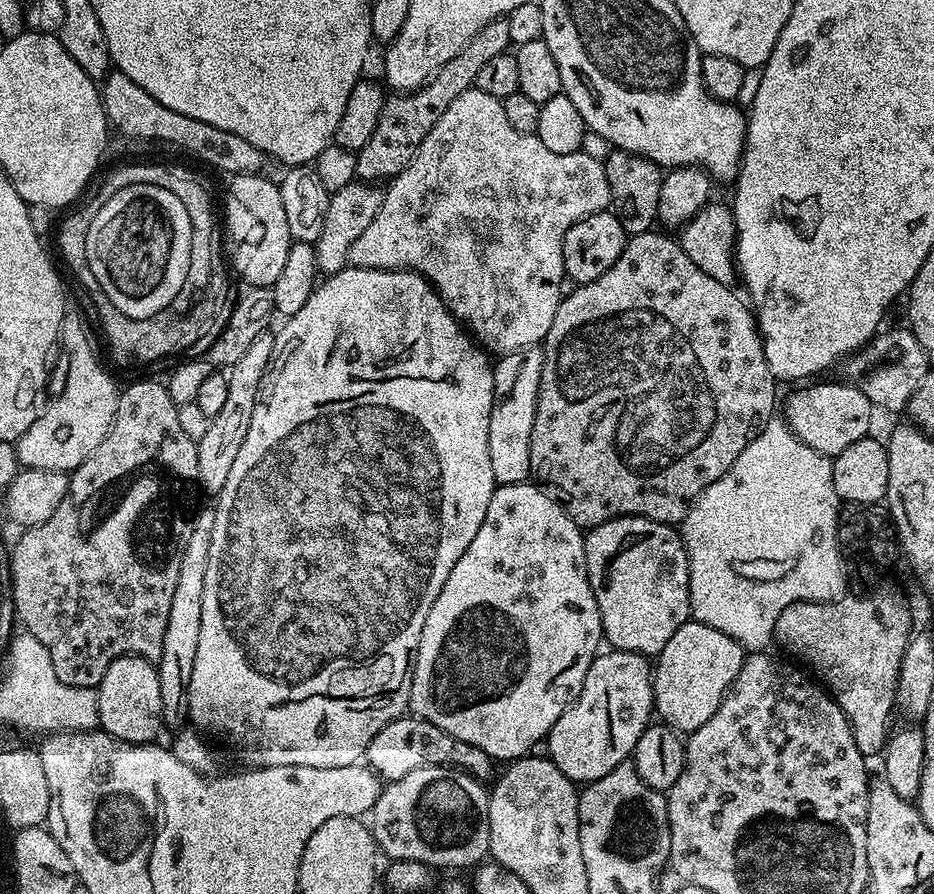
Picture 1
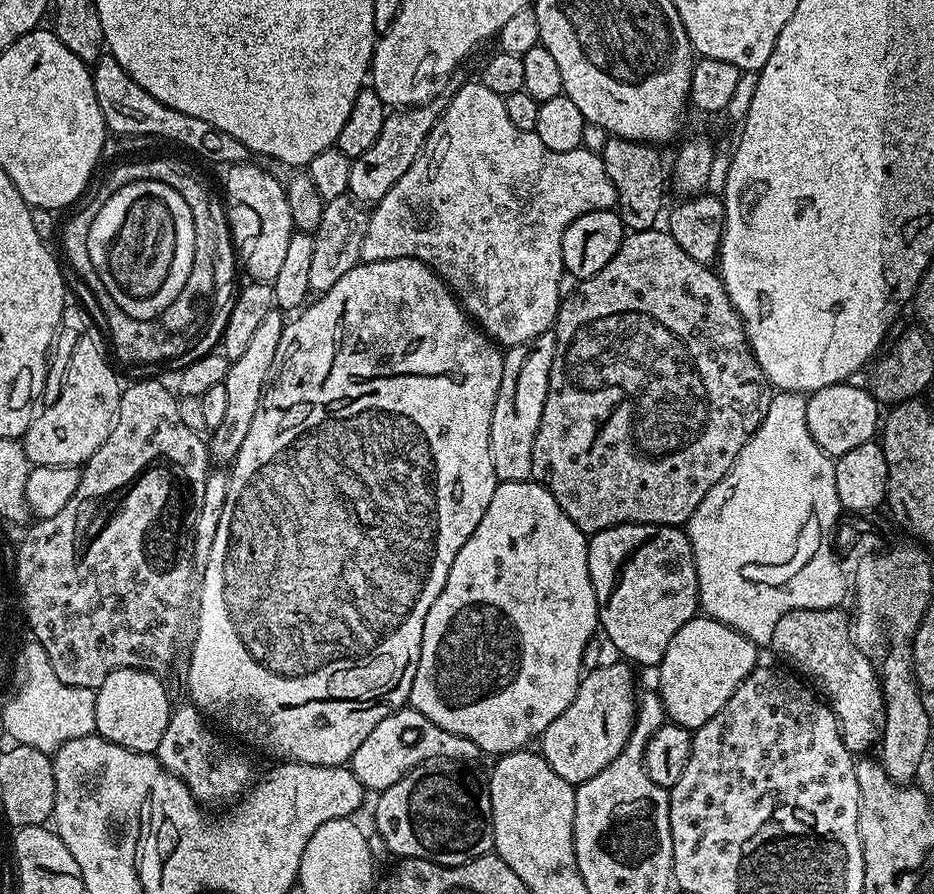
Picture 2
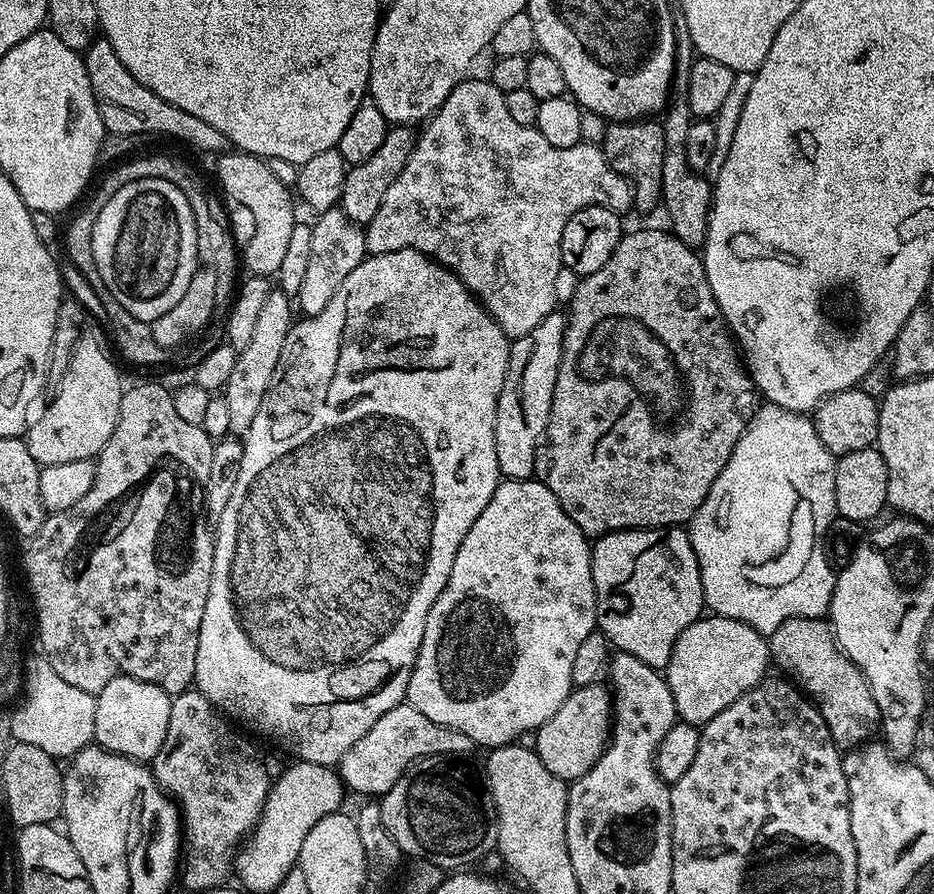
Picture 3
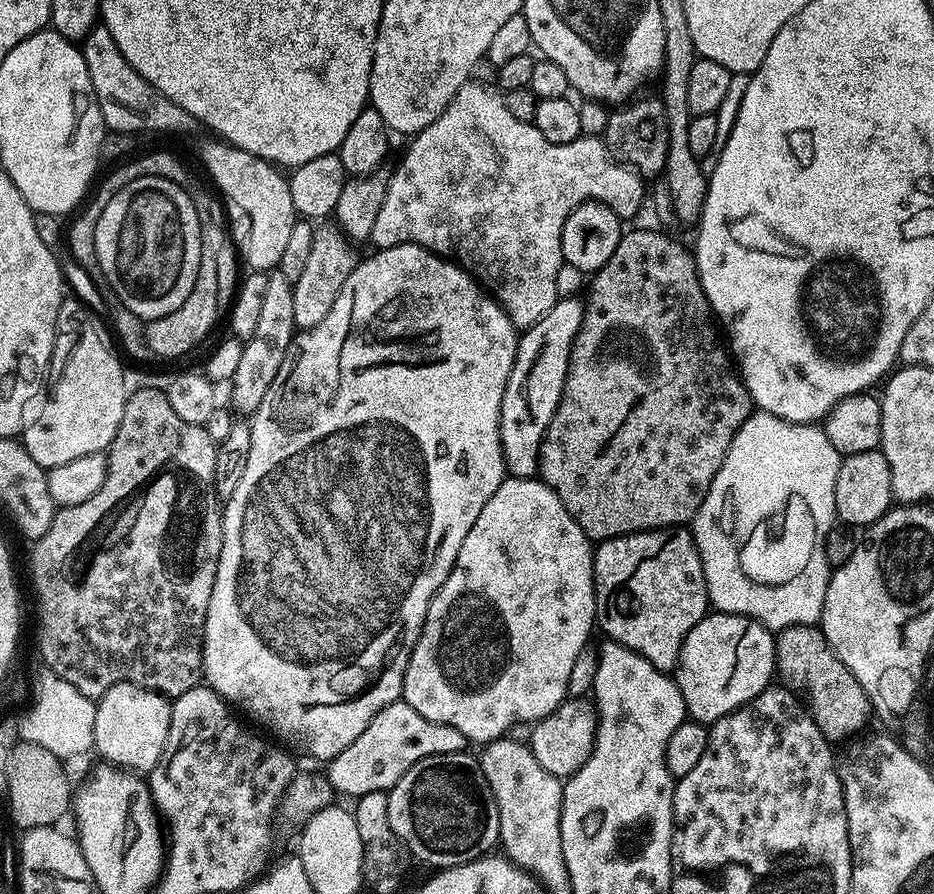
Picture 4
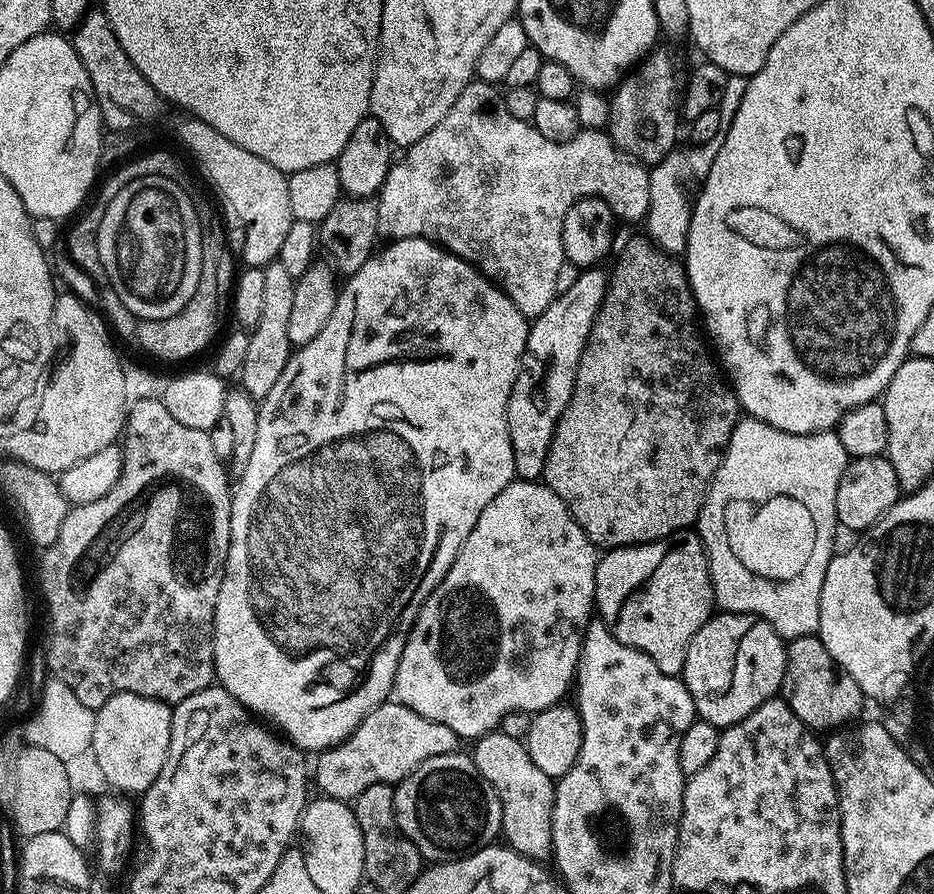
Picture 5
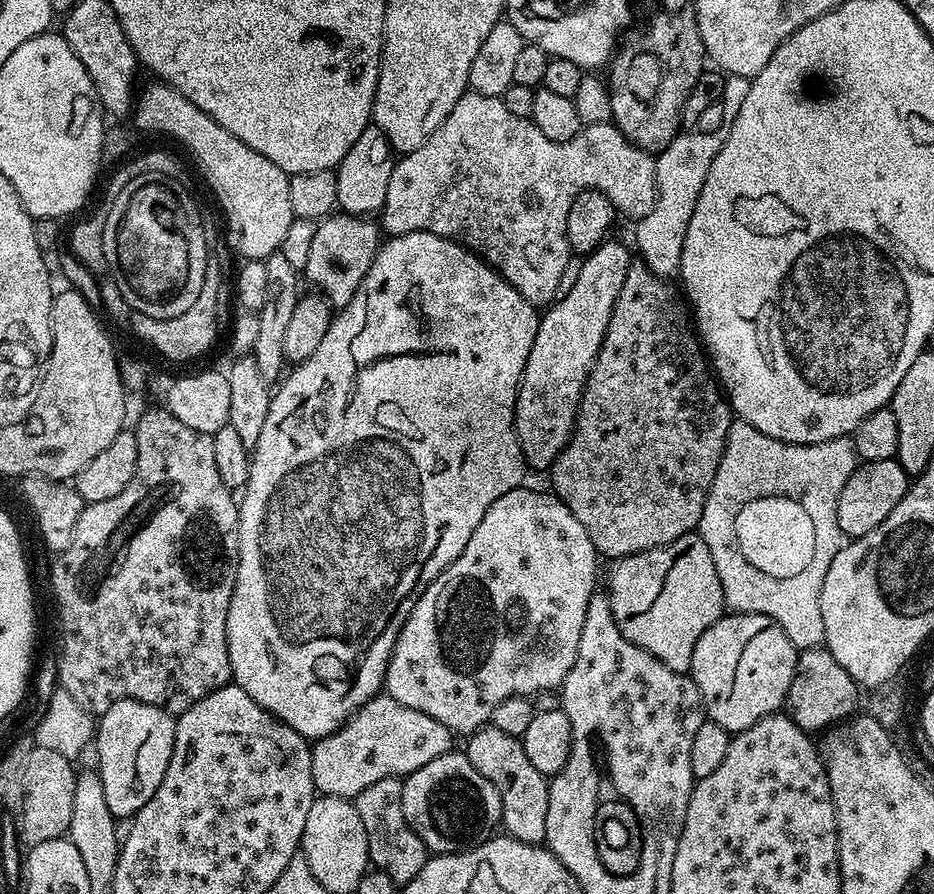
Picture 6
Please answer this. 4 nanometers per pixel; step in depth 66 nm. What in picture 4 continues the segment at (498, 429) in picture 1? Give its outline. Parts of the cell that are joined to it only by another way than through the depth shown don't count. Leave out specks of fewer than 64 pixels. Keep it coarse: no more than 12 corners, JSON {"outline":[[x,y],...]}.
{"outline":[[579,295],[523,329],[502,394],[509,477],[531,480],[560,405]]}

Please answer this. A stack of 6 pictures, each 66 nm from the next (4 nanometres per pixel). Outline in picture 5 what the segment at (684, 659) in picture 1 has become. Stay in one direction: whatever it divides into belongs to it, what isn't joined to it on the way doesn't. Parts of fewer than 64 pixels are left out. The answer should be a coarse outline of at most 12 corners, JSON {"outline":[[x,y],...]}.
{"outline":[[716,614],[682,679],[721,730],[785,687],[788,649],[765,620]]}

